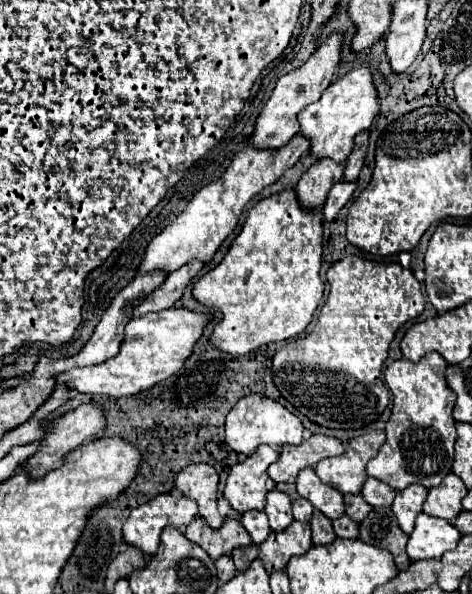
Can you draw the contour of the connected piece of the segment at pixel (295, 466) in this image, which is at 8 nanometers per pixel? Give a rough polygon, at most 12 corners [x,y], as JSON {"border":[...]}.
{"border":[[313,434],[283,446],[269,466],[273,482],[293,482],[303,468],[343,454],[337,438]]}

